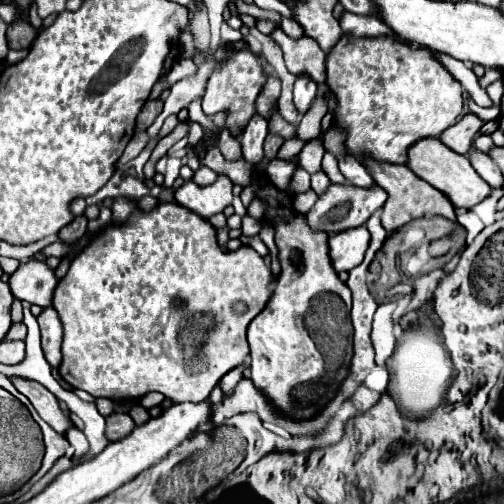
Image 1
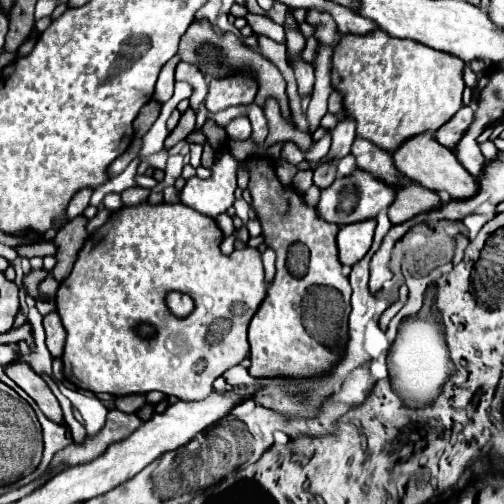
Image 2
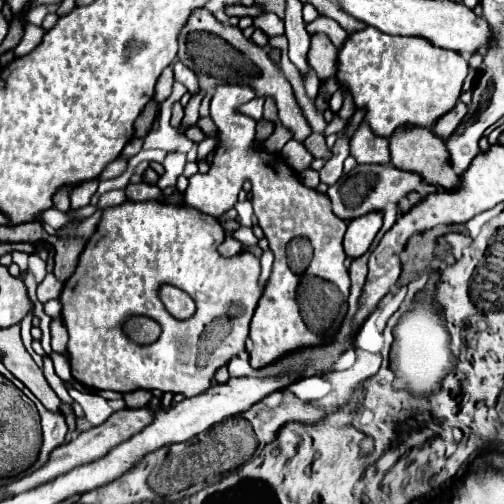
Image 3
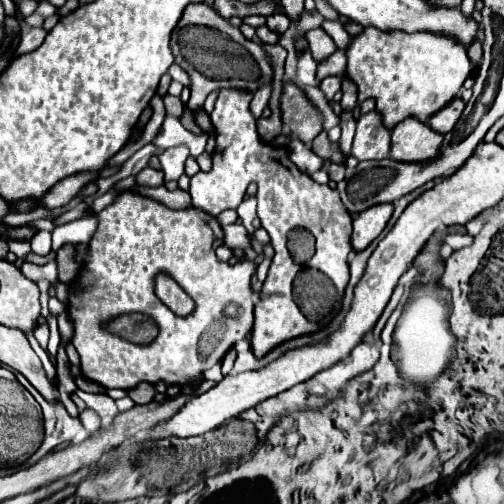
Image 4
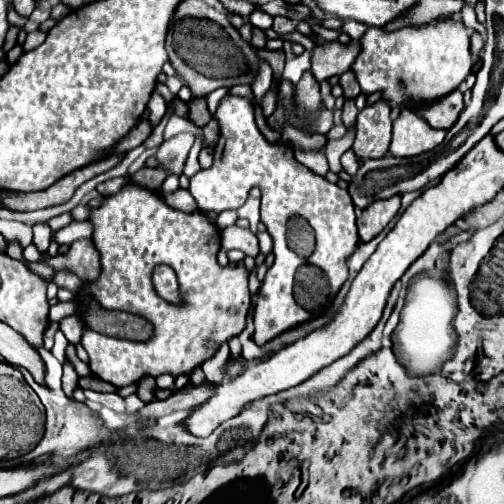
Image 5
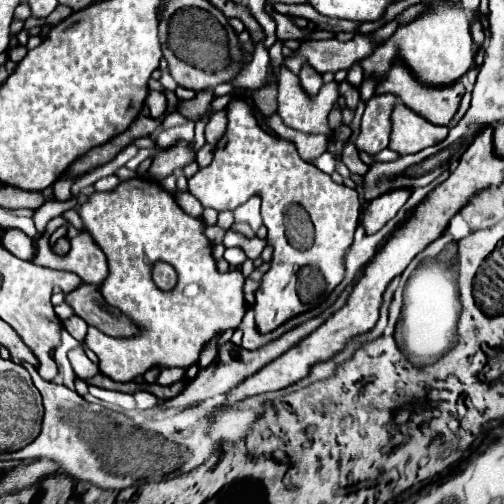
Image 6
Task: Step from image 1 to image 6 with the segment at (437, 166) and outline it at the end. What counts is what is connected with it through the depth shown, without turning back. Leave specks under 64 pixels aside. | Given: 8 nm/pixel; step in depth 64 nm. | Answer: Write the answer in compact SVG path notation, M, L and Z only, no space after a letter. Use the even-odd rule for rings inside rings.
M396 104L396 108L392 110L392 136L388 148L400 156L416 154L428 146L442 142L446 134L448 134L446 126L428 124L408 106Z

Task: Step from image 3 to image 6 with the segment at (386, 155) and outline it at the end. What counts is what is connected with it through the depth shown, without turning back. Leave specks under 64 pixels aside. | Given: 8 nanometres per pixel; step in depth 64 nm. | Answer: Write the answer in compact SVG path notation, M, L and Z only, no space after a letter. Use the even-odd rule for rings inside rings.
M382 94L382 96L372 96L366 104L366 110L362 114L362 124L360 124L360 134L356 138L356 148L376 156L380 150L384 150L390 142L390 114L394 106L400 102L398 96L394 94Z

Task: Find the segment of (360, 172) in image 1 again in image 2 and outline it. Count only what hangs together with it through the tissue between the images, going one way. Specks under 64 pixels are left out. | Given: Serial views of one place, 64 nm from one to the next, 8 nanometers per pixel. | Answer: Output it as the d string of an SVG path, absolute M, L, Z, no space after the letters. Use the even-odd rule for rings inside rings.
M349 154L339 160L338 174L343 177L350 176L353 174L356 168L357 168L357 164L355 157L352 154Z

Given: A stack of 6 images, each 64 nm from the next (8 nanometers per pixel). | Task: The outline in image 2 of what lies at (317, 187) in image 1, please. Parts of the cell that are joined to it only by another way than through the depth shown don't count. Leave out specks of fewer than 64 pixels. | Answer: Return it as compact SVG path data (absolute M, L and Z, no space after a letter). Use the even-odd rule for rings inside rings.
M334 160L334 164L320 164L314 170L314 186L318 186L320 190L328 188L336 178L336 170L338 170L338 160Z

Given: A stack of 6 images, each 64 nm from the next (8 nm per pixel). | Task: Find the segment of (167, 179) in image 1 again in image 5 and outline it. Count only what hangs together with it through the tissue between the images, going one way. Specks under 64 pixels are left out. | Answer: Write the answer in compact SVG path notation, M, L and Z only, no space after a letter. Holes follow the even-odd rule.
M180 134L180 136L172 138L172 140L162 142L162 146L160 146L158 152L156 152L156 158L158 158L160 166L162 166L168 174L180 176L180 174L182 174L182 168L184 168L184 162L186 162L186 156L188 156L192 144L194 144L194 136L192 136L192 134Z

